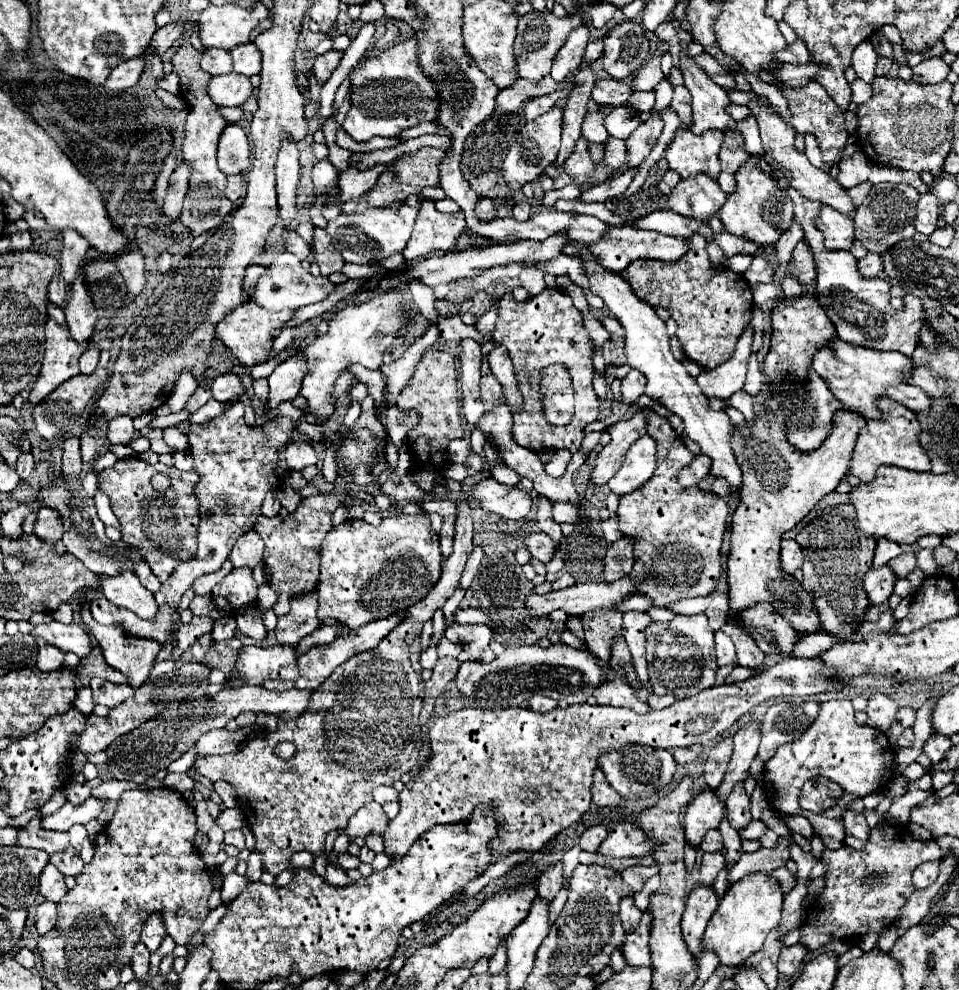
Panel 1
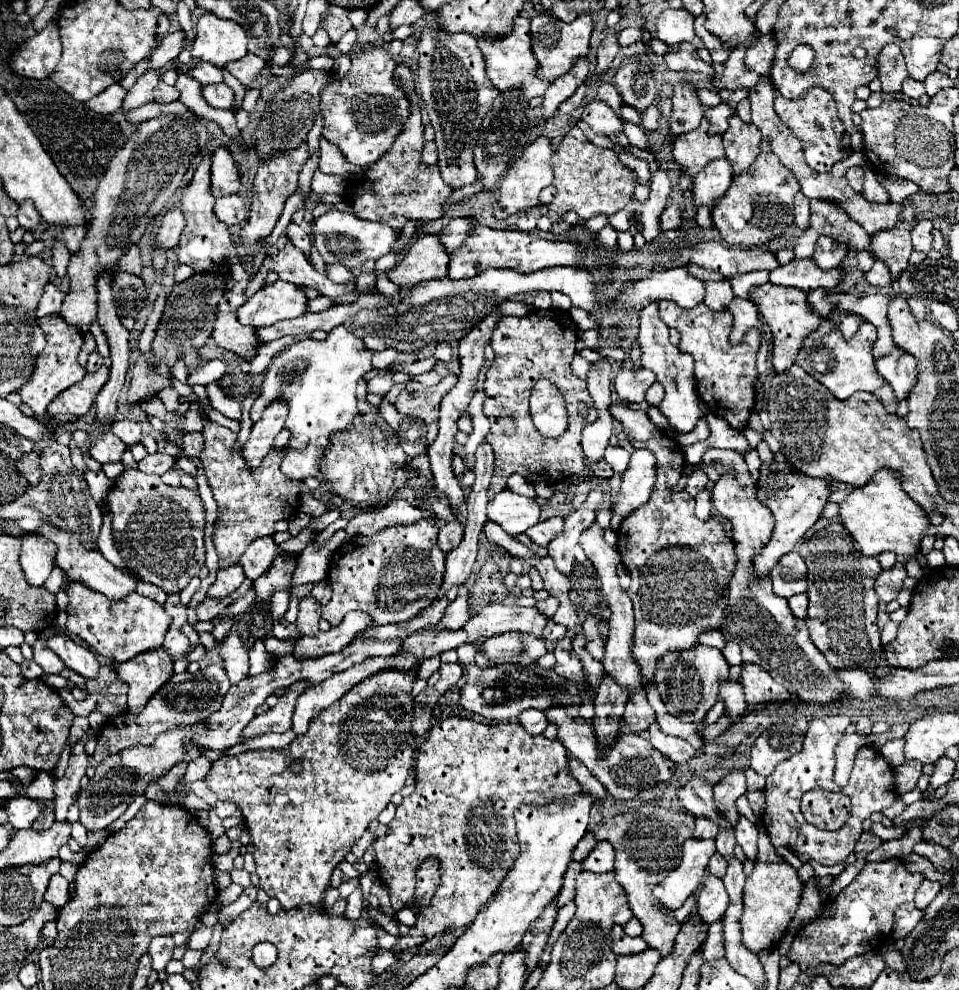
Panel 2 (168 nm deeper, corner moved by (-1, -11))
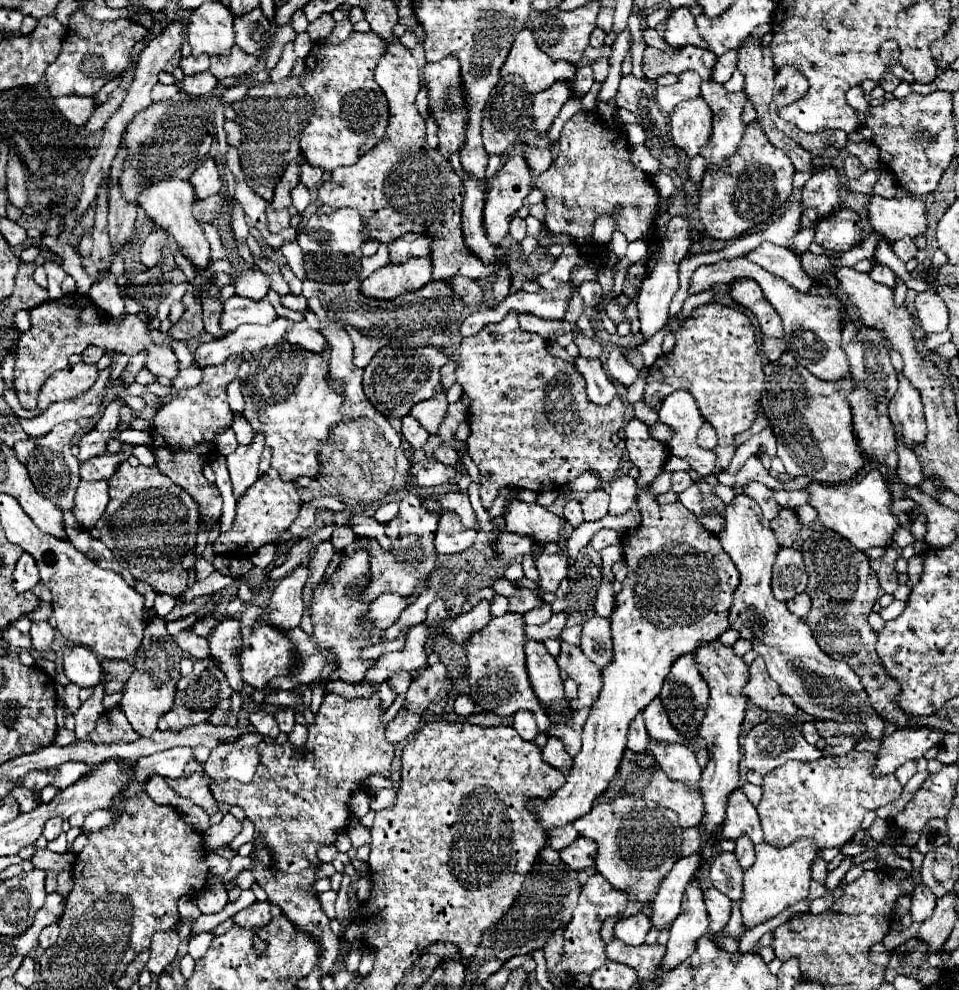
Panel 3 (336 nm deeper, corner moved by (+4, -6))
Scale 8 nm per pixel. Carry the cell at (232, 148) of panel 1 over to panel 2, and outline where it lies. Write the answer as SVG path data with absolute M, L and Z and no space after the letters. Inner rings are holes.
M218 147L212 155L212 195L224 197L242 189L240 169L234 161L234 153L228 147Z

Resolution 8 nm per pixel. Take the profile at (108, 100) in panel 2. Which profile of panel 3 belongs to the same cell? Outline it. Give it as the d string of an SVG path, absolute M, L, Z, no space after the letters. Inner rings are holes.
M81 96L55 98L55 106L65 116L65 120L75 124L75 126L83 126L95 110L93 98L81 98Z

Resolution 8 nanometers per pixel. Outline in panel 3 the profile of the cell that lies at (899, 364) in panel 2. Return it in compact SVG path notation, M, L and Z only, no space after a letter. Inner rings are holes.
M899 374L899 390L889 402L889 418L893 422L895 436L901 438L905 448L913 450L925 444L927 428L921 396L903 374Z

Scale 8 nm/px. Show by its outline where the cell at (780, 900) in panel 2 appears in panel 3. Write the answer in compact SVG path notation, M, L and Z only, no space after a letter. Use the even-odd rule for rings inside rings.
M799 838L791 846L759 844L755 846L755 852L757 860L749 870L745 870L743 876L743 898L739 904L743 924L747 928L763 924L781 914L787 906L805 900L809 894L811 864L819 858L819 848L813 844L811 838Z

